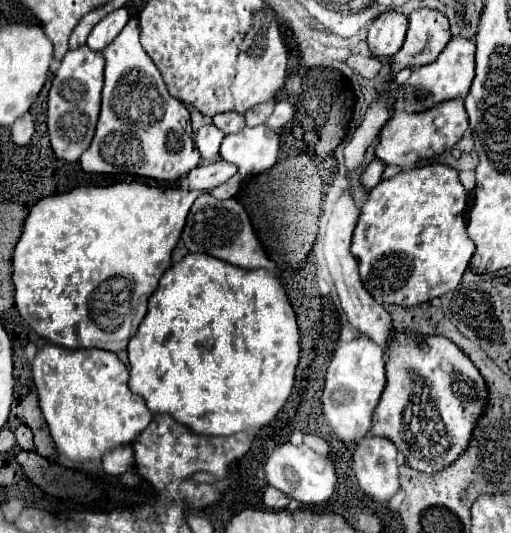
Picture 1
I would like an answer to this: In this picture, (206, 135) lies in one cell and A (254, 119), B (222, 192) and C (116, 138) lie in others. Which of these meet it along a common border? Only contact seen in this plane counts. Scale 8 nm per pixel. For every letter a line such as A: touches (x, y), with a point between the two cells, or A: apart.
A: apart
B: apart
C: touches (195, 145)

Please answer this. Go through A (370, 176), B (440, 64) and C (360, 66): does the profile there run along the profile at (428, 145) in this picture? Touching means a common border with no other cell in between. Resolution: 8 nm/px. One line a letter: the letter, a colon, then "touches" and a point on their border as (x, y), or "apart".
A: touches (380, 161)
B: touches (427, 109)
C: apart

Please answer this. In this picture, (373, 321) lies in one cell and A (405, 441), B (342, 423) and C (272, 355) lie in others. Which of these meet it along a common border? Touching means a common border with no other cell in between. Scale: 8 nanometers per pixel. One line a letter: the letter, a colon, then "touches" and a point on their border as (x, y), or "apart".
A: touches (390, 342)
B: touches (373, 342)
C: apart

